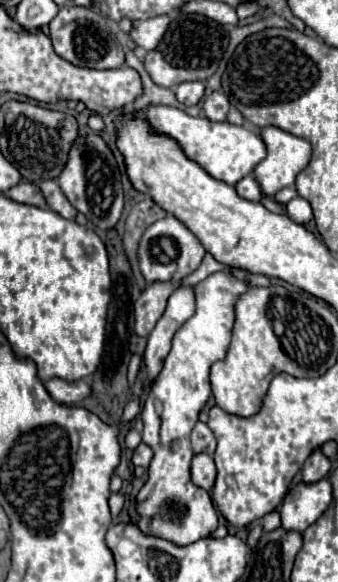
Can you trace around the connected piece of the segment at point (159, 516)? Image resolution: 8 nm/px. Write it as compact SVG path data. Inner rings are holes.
M216 272L194 286L196 312L174 334L172 350L144 402L142 442L154 450L154 458L148 468L148 482L136 496L140 514L138 526L148 534L166 538L180 546L206 538L218 528L218 514L210 494L194 486L190 480L190 460L194 456L190 448L190 430L212 396L208 378L210 366L212 362L226 358L228 338L232 336L232 318L236 318L232 306L236 306L236 298L250 288L252 284L246 278L238 278L230 272Z

